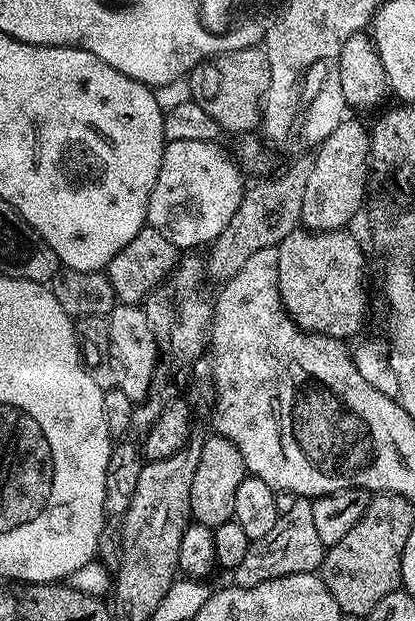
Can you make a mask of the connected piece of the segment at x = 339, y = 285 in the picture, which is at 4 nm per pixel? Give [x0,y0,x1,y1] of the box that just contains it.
[279,228,367,339]

